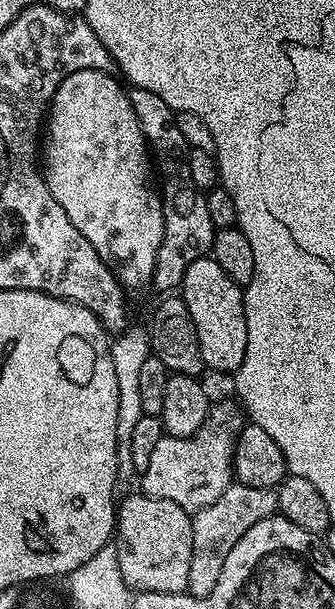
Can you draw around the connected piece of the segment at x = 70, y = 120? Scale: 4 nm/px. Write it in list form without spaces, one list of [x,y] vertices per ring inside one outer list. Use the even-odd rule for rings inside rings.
[[[82,69],[70,73],[58,85],[46,112],[46,138],[42,143],[44,181],[54,201],[66,209],[74,229],[94,245],[101,259],[109,265],[120,263],[114,267],[114,274],[128,289],[147,288],[151,284],[160,242],[164,239],[164,204],[157,184],[152,184],[148,155],[150,159],[150,147],[138,125],[134,105],[128,100],[125,84],[115,74]]]

